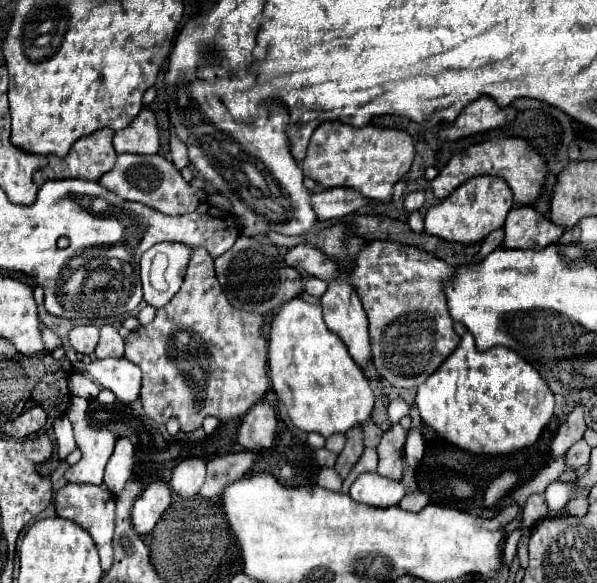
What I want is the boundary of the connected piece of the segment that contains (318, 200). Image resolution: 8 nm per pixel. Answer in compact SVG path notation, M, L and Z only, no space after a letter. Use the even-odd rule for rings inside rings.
M333 187L321 193L313 195L313 207L317 213L319 221L327 221L327 219L341 219L349 213L353 213L355 209L363 207L363 205L371 205L375 201L365 199L357 189L347 189L347 187Z

